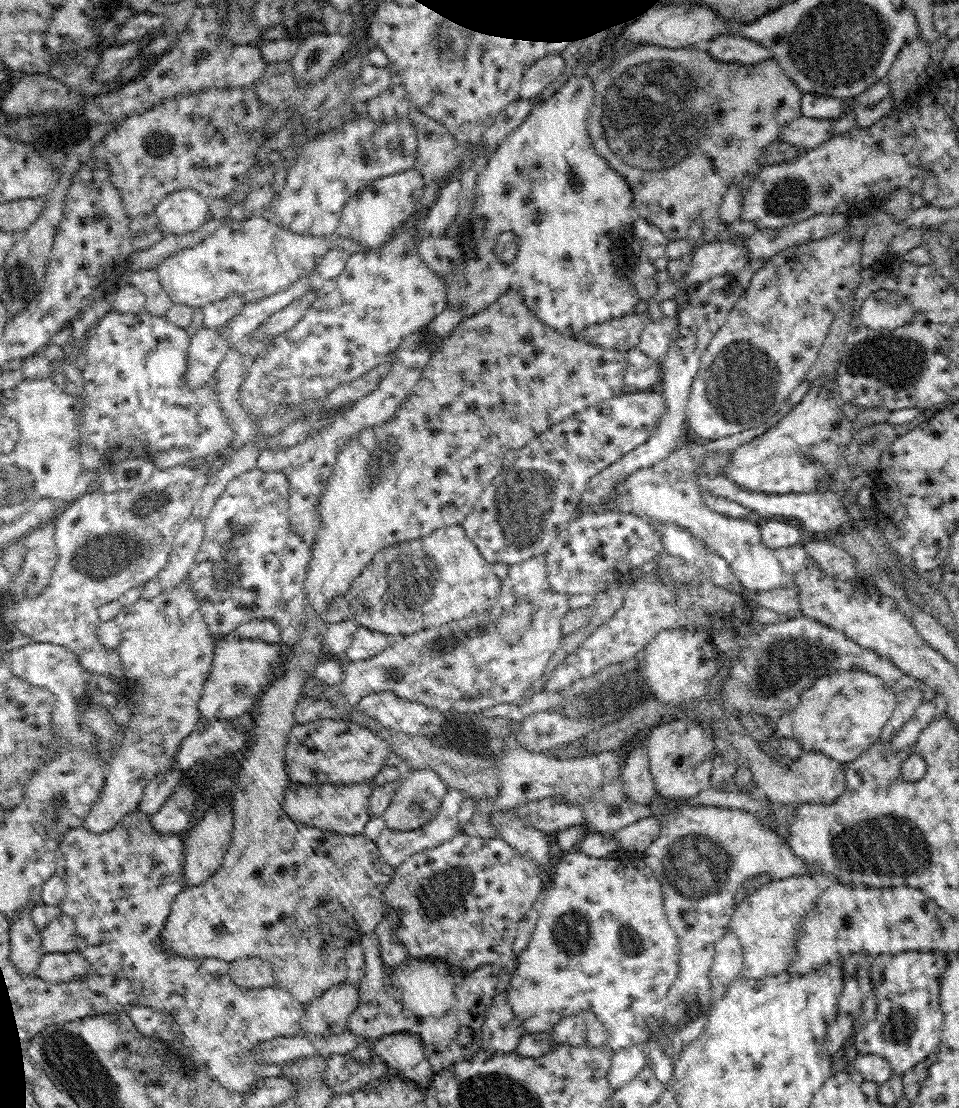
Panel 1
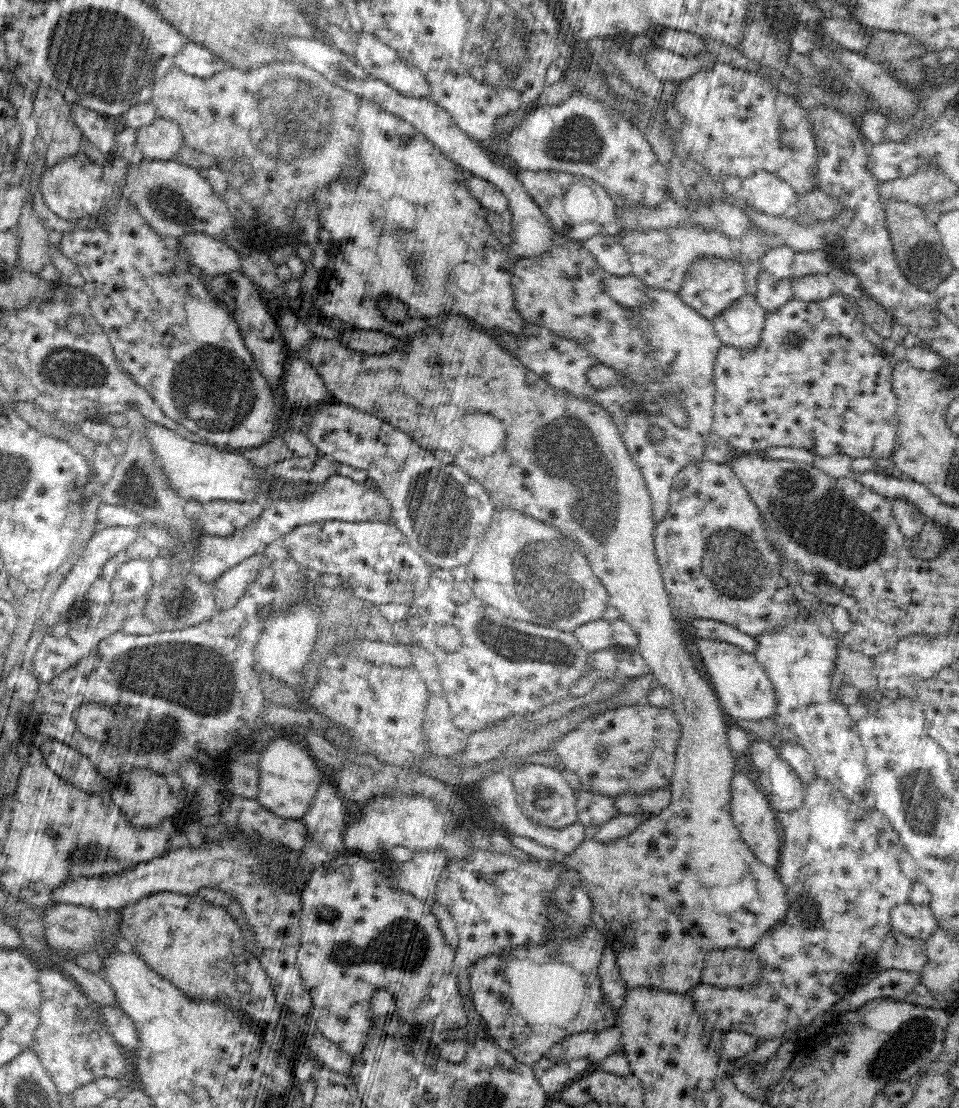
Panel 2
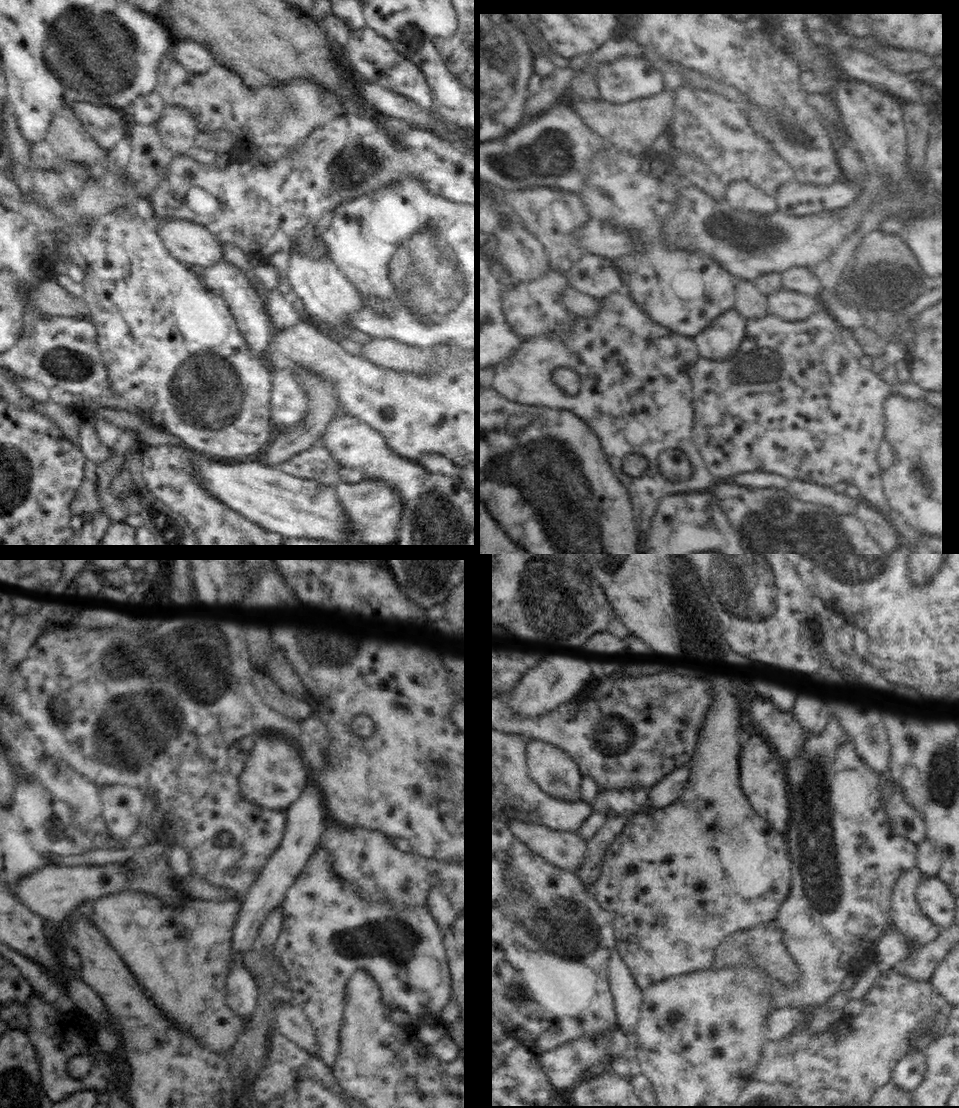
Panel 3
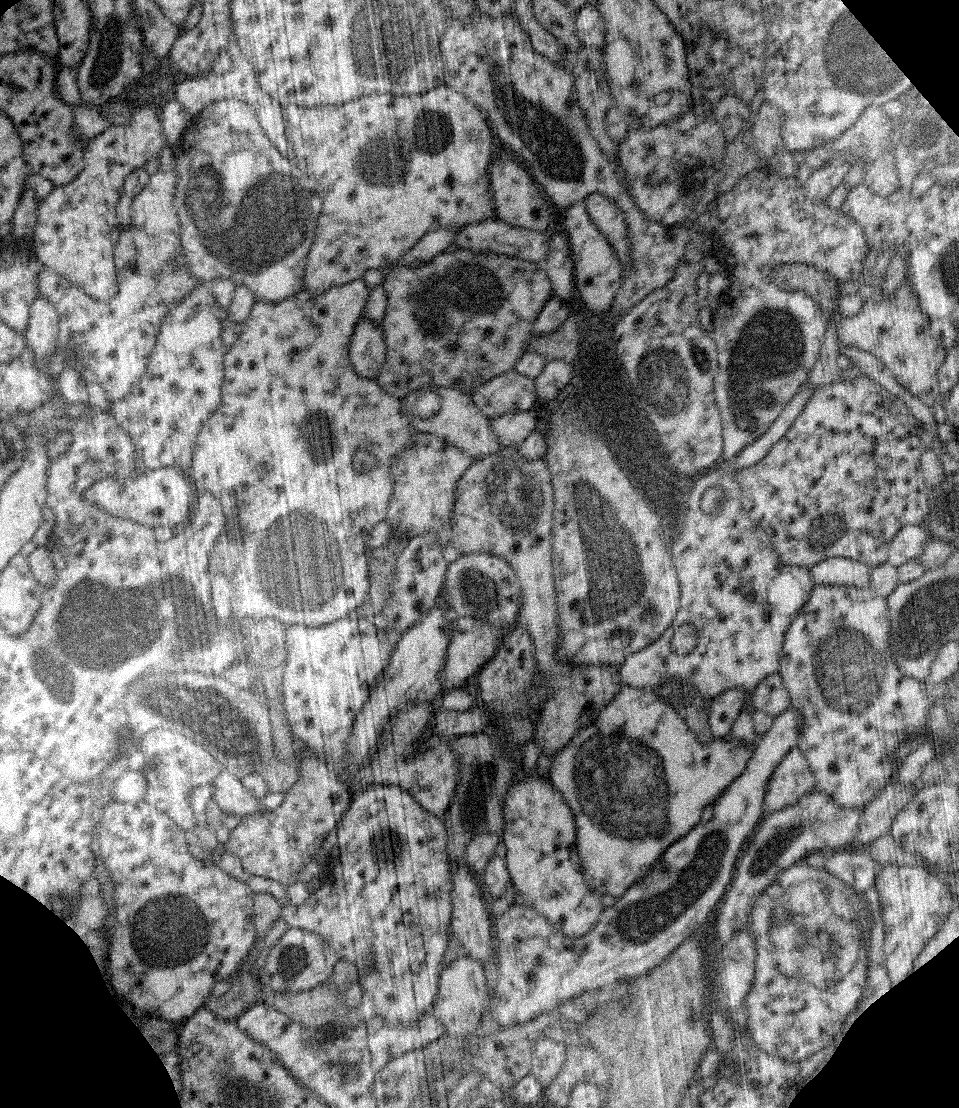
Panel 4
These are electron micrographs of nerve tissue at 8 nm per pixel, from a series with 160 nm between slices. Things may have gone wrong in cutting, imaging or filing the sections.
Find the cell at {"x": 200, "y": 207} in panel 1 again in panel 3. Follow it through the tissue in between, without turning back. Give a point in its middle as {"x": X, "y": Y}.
{"x": 742, "y": 194}

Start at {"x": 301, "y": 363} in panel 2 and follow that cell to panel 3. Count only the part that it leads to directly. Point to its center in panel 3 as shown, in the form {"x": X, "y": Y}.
{"x": 289, "y": 405}

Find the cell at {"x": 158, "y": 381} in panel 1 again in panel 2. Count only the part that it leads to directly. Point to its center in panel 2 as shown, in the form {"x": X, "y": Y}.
{"x": 816, "y": 383}

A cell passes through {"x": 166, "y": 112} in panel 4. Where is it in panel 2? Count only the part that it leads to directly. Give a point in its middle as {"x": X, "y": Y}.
{"x": 579, "y": 1055}

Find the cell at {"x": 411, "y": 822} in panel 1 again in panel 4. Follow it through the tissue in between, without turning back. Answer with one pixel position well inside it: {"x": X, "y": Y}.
{"x": 368, "y": 351}

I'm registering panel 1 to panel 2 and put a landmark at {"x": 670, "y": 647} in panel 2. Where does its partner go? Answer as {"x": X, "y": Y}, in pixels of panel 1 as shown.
{"x": 291, "y": 653}

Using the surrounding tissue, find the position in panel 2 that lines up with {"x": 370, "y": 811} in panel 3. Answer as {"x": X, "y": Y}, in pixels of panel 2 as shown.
{"x": 382, "y": 833}

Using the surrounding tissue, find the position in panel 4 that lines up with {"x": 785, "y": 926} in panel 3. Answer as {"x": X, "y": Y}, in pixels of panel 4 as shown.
{"x": 445, "y": 67}

